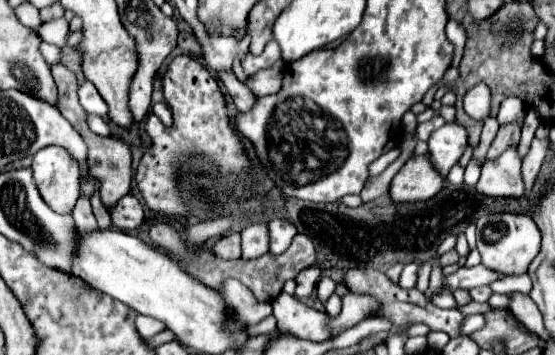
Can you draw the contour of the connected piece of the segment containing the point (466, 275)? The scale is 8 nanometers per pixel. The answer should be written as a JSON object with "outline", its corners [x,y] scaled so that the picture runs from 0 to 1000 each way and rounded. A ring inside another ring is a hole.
{"outline":[[[854,749],[854,755],[829,755],[825,766],[811,772],[800,783],[800,806],[811,806],[811,817],[822,811],[858,811],[858,806],[872,806],[872,800],[886,800],[890,789],[908,783],[908,772],[897,772],[894,761],[883,761],[876,749]]]}

